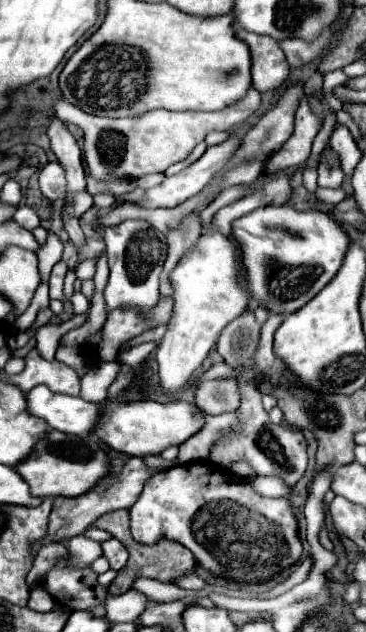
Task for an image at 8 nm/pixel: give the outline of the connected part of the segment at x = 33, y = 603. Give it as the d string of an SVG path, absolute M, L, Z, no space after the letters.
M35 587L35 589L31 591L31 595L29 595L27 607L29 607L29 609L33 609L33 611L47 613L47 611L51 611L51 609L55 607L55 601L53 601L47 593L43 593L43 589L41 589L41 587Z

